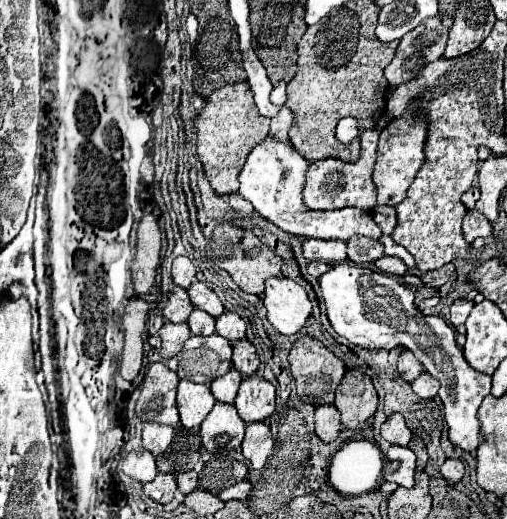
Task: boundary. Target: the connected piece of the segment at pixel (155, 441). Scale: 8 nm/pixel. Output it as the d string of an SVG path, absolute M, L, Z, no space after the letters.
M159 423L143 425L143 447L153 455L161 455L173 441L173 427Z

